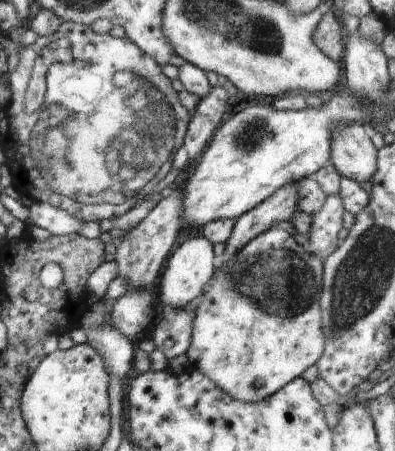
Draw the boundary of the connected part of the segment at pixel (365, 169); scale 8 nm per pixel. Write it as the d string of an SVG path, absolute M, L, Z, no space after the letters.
M357 121L341 123L332 130L329 161L342 177L360 183L376 172L378 150L370 137L368 127Z

